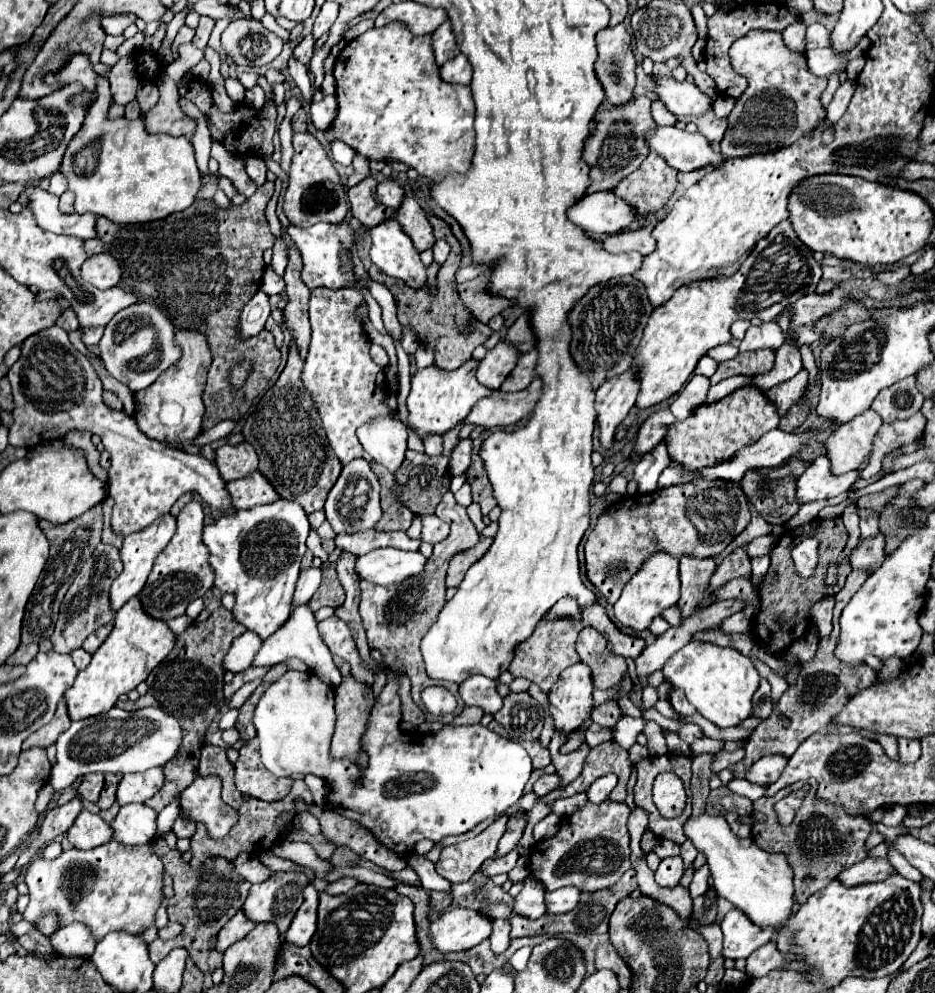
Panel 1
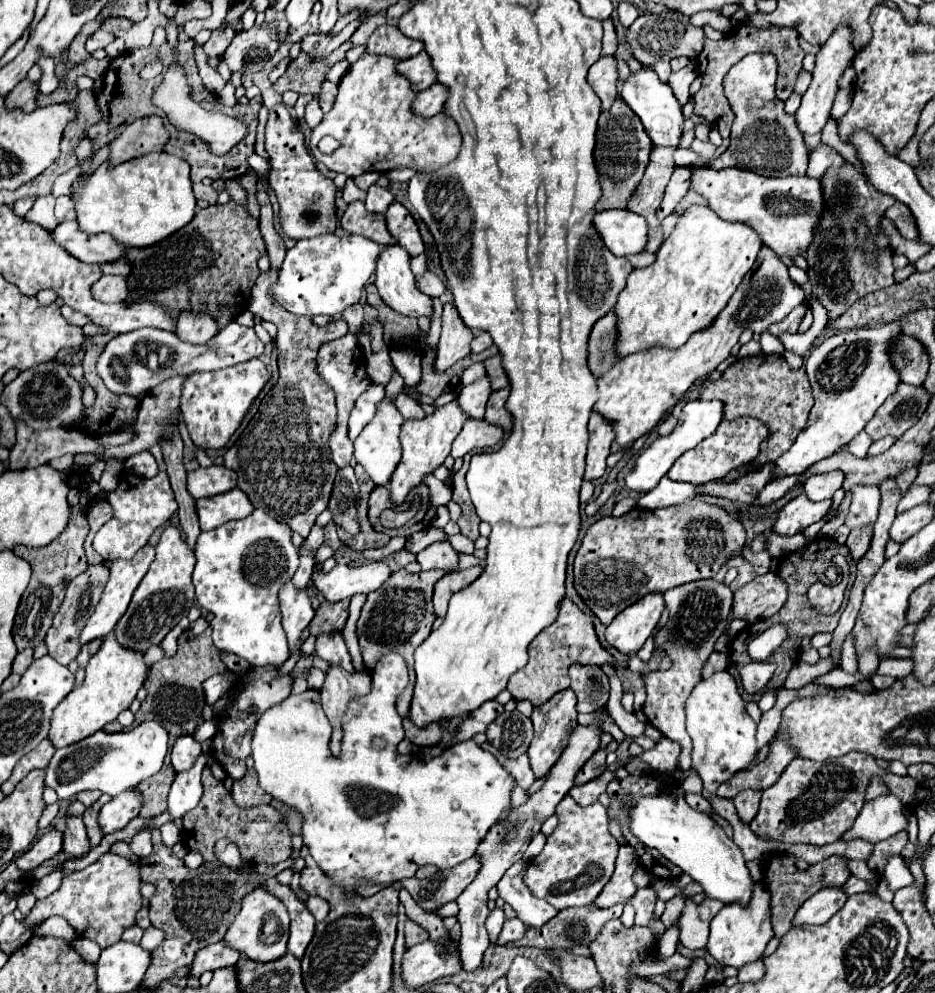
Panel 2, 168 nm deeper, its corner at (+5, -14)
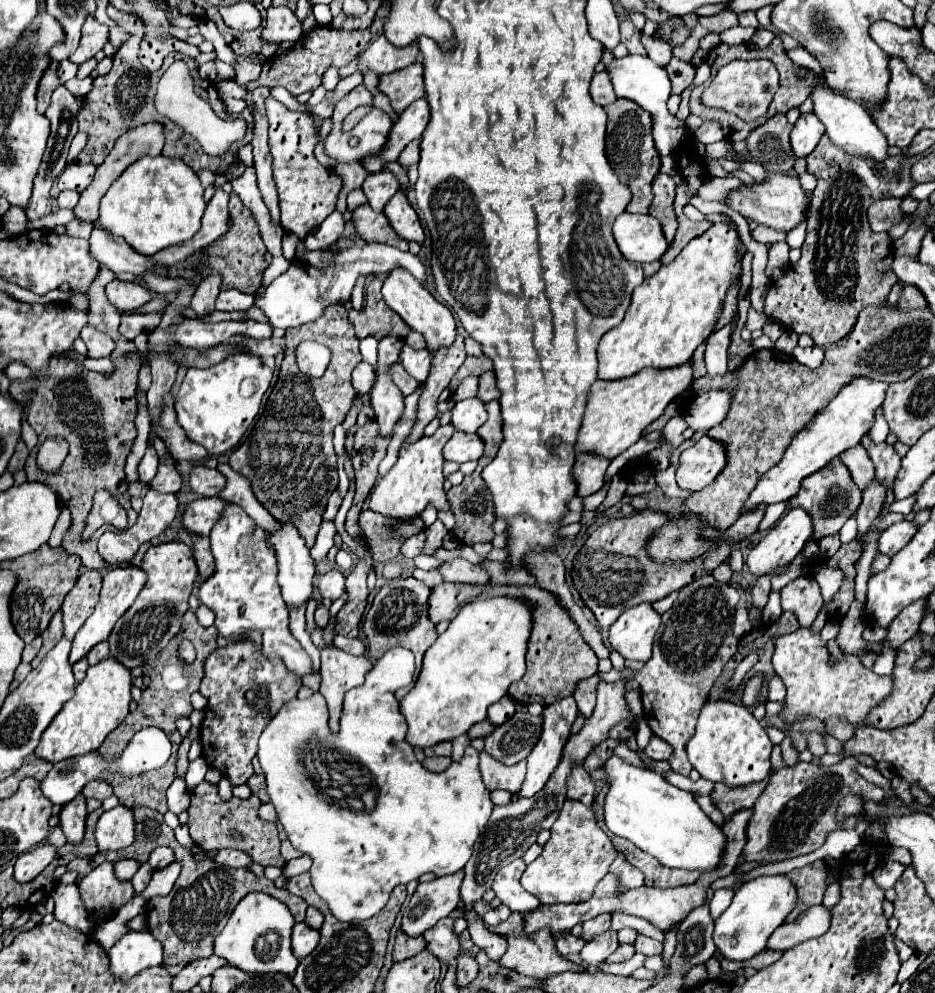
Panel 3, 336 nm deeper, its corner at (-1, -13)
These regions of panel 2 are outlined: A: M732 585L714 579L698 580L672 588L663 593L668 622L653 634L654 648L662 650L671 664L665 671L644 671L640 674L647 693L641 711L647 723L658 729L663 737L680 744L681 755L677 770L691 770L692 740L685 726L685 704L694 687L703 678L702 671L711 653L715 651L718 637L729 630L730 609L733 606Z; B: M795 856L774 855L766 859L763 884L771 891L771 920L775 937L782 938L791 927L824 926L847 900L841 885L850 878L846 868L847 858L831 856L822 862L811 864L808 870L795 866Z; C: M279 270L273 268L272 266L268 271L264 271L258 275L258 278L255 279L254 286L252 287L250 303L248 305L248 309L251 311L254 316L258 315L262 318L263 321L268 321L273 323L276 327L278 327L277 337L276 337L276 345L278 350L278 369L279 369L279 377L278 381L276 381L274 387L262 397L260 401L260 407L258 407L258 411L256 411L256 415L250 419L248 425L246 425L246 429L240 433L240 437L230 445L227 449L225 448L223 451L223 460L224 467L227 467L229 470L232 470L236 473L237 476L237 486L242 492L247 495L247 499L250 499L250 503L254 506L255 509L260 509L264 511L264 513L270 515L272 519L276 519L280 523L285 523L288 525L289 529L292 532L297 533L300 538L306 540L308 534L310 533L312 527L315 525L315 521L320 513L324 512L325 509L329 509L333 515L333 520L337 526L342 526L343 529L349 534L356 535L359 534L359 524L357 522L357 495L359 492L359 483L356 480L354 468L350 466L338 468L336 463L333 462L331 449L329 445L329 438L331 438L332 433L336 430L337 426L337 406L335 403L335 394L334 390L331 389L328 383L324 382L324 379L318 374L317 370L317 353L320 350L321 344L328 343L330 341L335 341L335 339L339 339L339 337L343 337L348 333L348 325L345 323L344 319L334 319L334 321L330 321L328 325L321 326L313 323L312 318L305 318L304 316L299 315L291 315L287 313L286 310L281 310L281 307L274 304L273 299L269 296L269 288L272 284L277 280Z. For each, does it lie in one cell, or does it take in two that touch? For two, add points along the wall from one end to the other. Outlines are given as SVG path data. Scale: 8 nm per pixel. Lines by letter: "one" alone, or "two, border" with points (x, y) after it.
A: one
B: two, border (840, 887), (825, 887), (813, 894), (793, 914), (790, 922), (791, 926)
C: two, border (338, 468), (333, 479), (327, 508)

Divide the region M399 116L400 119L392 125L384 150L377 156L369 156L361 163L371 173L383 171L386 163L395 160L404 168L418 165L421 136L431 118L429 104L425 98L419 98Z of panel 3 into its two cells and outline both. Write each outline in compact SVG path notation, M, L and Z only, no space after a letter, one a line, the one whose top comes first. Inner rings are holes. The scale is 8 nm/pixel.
M419 98L399 116L400 119L392 125L384 150L377 156L369 156L361 163L371 173L383 171L386 163L398 160L402 150L411 140L421 139L423 130L426 130L431 118L429 104L425 98Z
M414 139L408 143L402 150L400 157L398 157L398 164L404 168L418 165L421 152L421 139Z

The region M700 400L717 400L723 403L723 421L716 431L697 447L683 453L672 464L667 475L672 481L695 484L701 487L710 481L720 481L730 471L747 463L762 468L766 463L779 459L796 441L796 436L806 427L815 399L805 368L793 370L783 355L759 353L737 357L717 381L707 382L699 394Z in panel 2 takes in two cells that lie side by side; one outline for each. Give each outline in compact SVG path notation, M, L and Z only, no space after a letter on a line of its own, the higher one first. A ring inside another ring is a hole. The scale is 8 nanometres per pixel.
M759 353L737 357L717 381L707 382L699 394L700 400L717 400L723 403L723 420L753 418L768 428L768 436L760 444L758 456L751 465L762 468L779 459L796 441L806 427L815 399L805 368L793 370L783 355Z
M743 417L731 422L723 420L712 435L705 438L697 447L680 455L667 475L672 481L695 484L700 487L710 481L720 481L740 465L753 462L766 436L768 436L768 428L765 428L758 419Z

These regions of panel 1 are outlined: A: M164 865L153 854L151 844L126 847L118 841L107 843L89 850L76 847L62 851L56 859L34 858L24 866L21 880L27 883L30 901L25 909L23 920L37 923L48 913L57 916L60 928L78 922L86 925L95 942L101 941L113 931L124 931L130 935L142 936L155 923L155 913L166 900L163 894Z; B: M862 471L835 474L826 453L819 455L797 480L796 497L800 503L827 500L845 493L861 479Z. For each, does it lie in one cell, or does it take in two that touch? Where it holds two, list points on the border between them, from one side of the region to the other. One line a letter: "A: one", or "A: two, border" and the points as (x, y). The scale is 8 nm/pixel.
A: one
B: one

